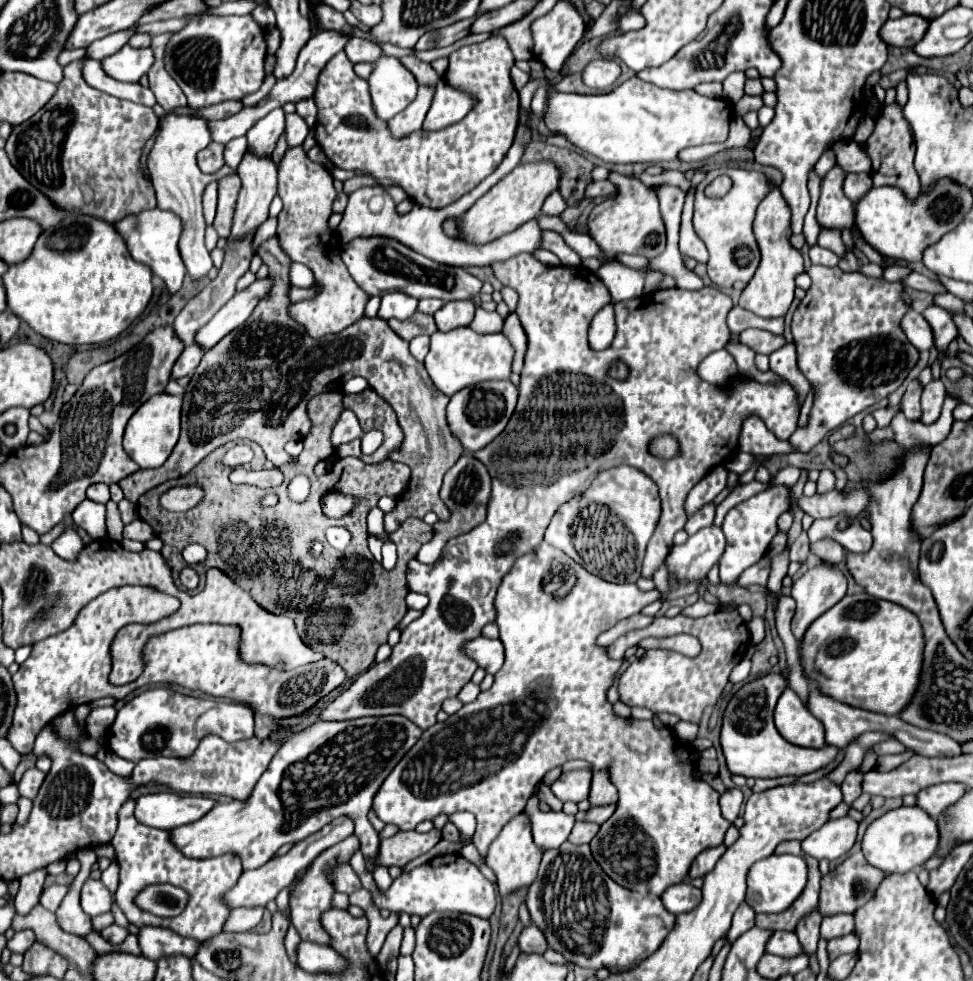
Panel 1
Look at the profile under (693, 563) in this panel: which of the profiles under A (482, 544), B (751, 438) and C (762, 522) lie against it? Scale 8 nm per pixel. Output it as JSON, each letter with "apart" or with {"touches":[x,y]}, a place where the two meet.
{"A":{"touches":[667,554]},"B":"apart","C":{"touches":[725,544]}}

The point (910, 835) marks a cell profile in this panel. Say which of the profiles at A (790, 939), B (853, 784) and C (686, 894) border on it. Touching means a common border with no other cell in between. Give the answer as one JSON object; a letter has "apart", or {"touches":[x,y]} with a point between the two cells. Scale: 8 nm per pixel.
{"A":"apart","B":"apart","C":"apart"}

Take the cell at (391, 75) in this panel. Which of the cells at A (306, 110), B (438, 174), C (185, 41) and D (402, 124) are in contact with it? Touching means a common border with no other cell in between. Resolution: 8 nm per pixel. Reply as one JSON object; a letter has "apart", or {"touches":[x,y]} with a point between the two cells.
{"A":"apart","B":{"touches":[372,104]},"C":"apart","D":{"touches":[406,107]}}

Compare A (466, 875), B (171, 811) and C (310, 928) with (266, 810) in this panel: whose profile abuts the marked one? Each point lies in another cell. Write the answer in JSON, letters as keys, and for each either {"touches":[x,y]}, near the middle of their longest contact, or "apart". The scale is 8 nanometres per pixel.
{"A":{"touches":[363,855]},"B":{"touches":[196,819]},"C":{"touches":[358,840]}}

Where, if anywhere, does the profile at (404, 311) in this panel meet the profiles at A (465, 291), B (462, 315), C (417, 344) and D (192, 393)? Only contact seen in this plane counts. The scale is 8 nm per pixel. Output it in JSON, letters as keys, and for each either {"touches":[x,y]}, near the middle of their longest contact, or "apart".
{"A":{"touches":[402,292]},"B":"apart","C":"apart","D":{"touches":[396,317]}}

